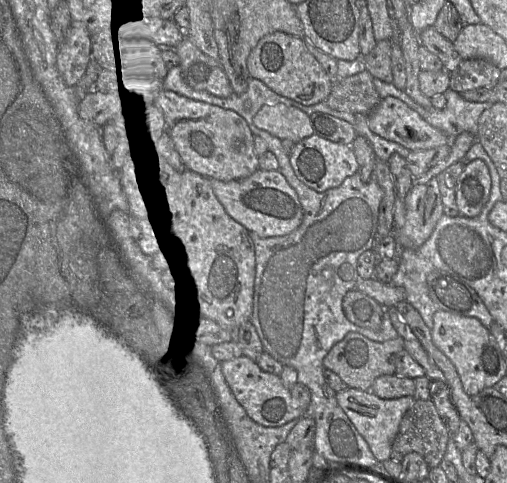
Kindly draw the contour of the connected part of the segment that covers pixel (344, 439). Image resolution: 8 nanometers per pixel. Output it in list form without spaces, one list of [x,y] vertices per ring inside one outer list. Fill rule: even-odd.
[[[179,65],[164,71],[162,89],[236,112],[246,121],[252,134],[259,136],[268,150],[276,156],[279,172],[298,195],[303,219],[298,228],[284,236],[261,238],[249,232],[255,253],[253,311],[250,321],[264,351],[283,366],[293,367],[297,371],[298,382],[310,390],[311,400],[306,414],[315,420],[314,450],[329,461],[351,461],[371,466],[381,463],[338,404],[336,391],[324,377],[323,365],[323,359],[330,349],[349,332],[360,333],[376,342],[398,337],[387,310],[382,316],[381,328],[374,331],[350,322],[342,306],[345,294],[356,288],[360,278],[357,273],[358,257],[375,246],[379,209],[384,197],[384,191],[376,179],[375,167],[368,183],[364,183],[357,172],[347,177],[340,186],[317,192],[297,178],[281,140],[256,127],[253,118],[264,105],[282,103],[311,116],[317,113],[318,104],[306,106],[281,96],[252,77],[249,78],[248,90],[244,94],[233,93],[228,98],[217,97],[191,88],[183,79]],[[324,269],[331,270],[330,277],[323,275]]]

